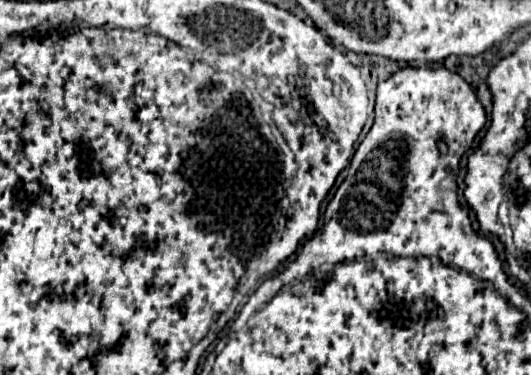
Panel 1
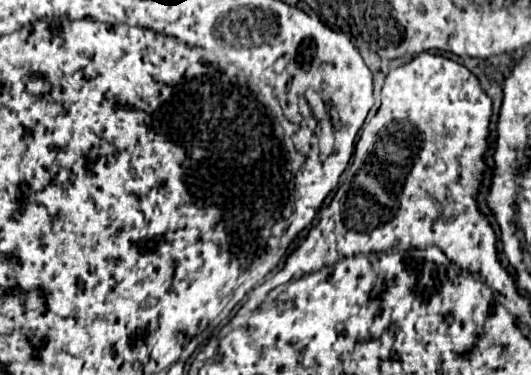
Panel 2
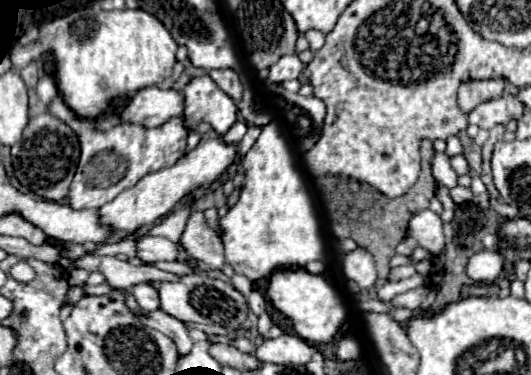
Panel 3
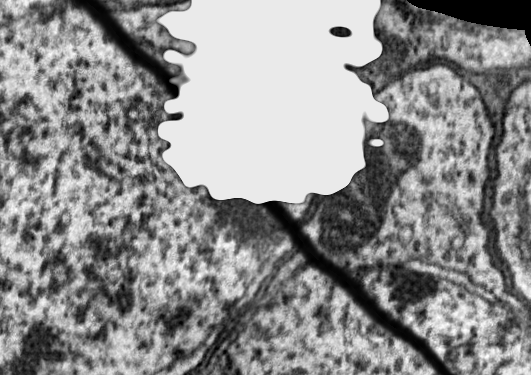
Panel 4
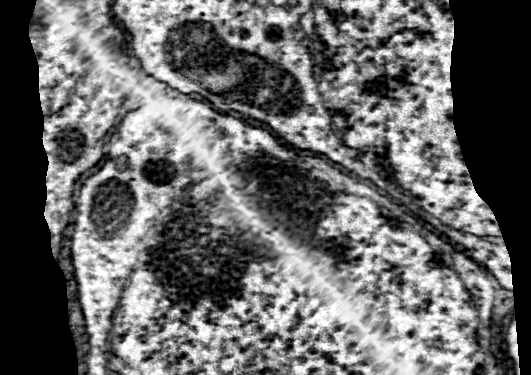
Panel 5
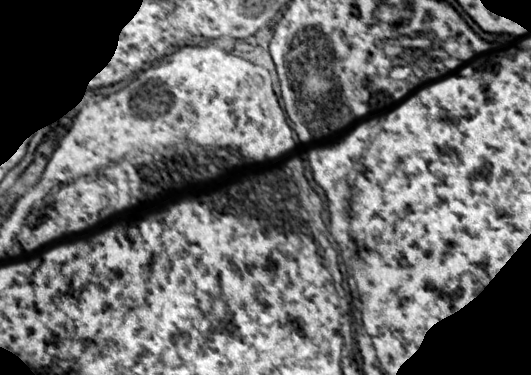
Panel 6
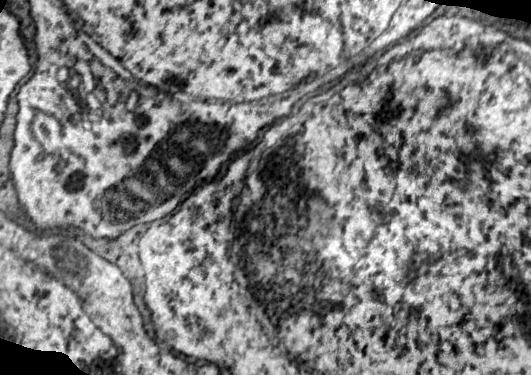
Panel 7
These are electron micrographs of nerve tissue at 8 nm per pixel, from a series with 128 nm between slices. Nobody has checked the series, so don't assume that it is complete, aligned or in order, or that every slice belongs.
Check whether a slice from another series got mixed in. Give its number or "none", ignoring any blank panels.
3

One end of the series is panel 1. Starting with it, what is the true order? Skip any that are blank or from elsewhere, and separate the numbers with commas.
1, 2, 4, 5, 6, 7

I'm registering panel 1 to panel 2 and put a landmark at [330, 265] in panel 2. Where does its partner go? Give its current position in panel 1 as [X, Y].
[329, 265]

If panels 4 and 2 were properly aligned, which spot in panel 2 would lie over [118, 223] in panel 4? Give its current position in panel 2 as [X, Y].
[112, 234]

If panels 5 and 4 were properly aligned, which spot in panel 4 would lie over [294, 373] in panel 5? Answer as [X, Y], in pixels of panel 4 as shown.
[94, 184]

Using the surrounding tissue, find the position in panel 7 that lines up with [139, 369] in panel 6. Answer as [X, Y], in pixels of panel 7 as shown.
[492, 234]

